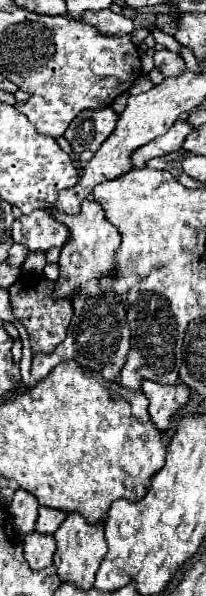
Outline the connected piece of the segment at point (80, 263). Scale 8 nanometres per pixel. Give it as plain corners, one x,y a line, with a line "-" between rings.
83,201
79,215
57,213
57,219
69,227
73,233
73,241
61,249
59,259
59,279
53,289
53,297
69,297
73,299
73,319
69,325
67,339
53,353
35,353
31,375
35,381
41,381
49,375
49,371
61,361
77,361
83,369
101,373
103,379
115,381
127,361
129,355
129,339
131,329
127,325
127,309
117,299
117,293
105,291
99,281
115,273
115,251
121,245
119,231
105,219
105,213
99,203

